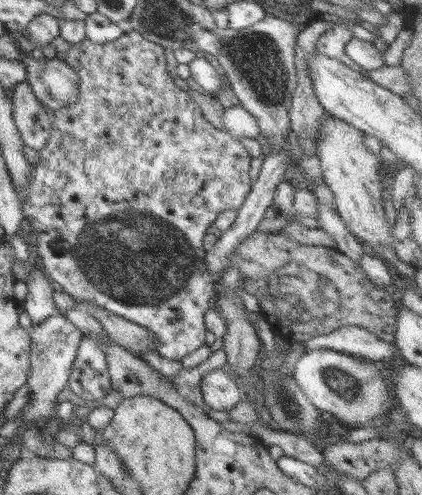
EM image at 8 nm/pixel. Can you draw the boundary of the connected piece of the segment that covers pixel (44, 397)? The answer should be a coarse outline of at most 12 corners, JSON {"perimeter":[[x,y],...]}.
{"perimeter":[[63,315],[30,332],[23,421],[56,415],[84,334]]}

